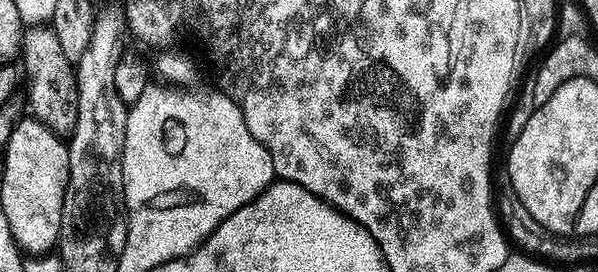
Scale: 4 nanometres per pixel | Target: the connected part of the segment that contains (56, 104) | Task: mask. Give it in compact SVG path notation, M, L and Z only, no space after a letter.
M51 25L30 26L20 42L24 70L28 73L27 109L46 128L61 136L71 135L78 120L78 88L73 59L63 54Z

